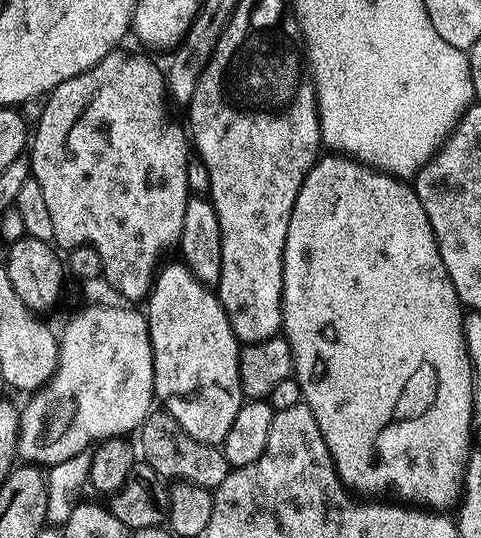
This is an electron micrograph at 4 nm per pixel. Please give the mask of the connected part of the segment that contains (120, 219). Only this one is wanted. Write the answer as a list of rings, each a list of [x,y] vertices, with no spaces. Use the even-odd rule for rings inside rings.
[[[121,52],[108,53],[106,57],[99,59],[99,63],[95,63],[95,67],[59,83],[59,87],[55,87],[53,92],[45,97],[43,119],[39,119],[39,123],[31,133],[31,176],[39,183],[39,188],[43,191],[43,200],[47,203],[47,212],[51,215],[51,224],[55,230],[53,241],[65,251],[77,249],[80,245],[91,245],[99,255],[99,259],[103,261],[101,272],[103,281],[106,281],[115,292],[122,293],[126,297],[124,298],[126,302],[141,303],[148,298],[153,288],[155,278],[159,273],[159,266],[162,264],[161,256],[168,249],[176,250],[181,244],[183,211],[187,211],[187,203],[191,196],[187,183],[191,141],[187,136],[186,126],[182,122],[180,125],[179,122],[169,118],[171,97],[167,92],[167,77],[162,66],[160,69],[155,62],[148,61],[137,53]]]

